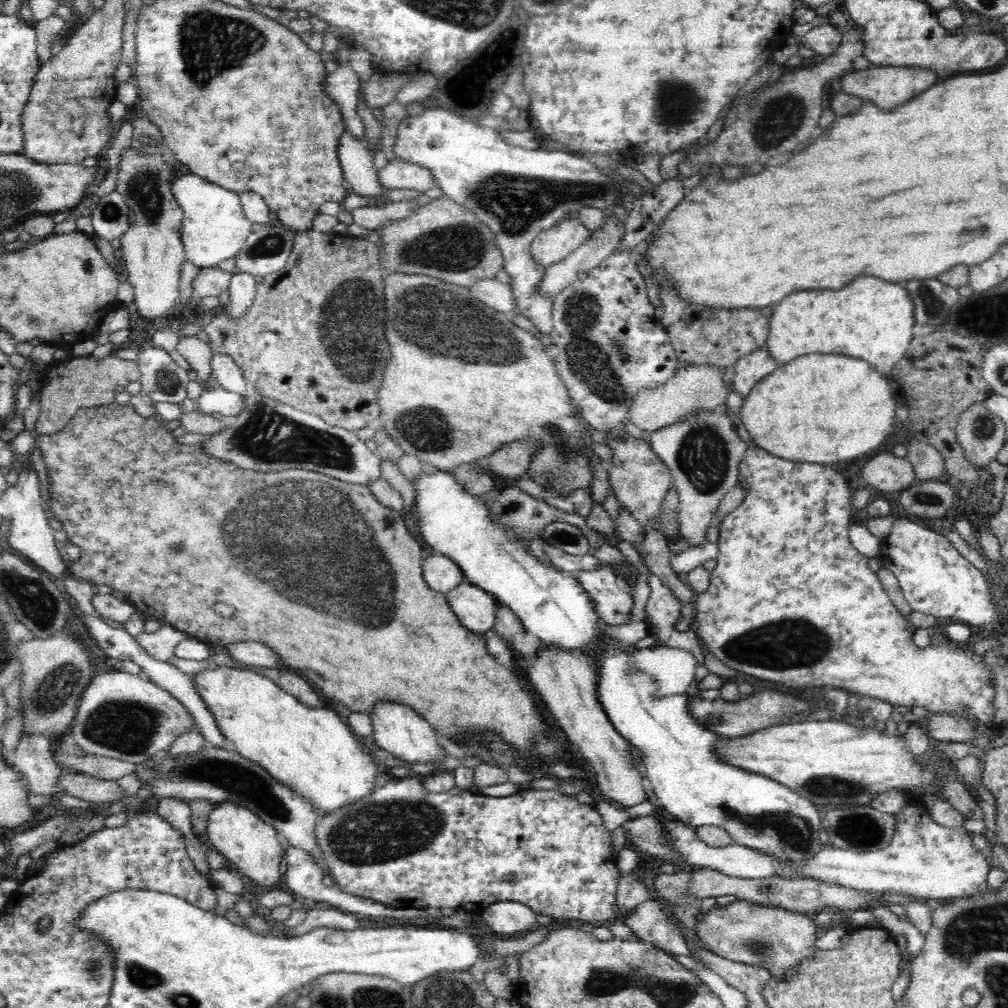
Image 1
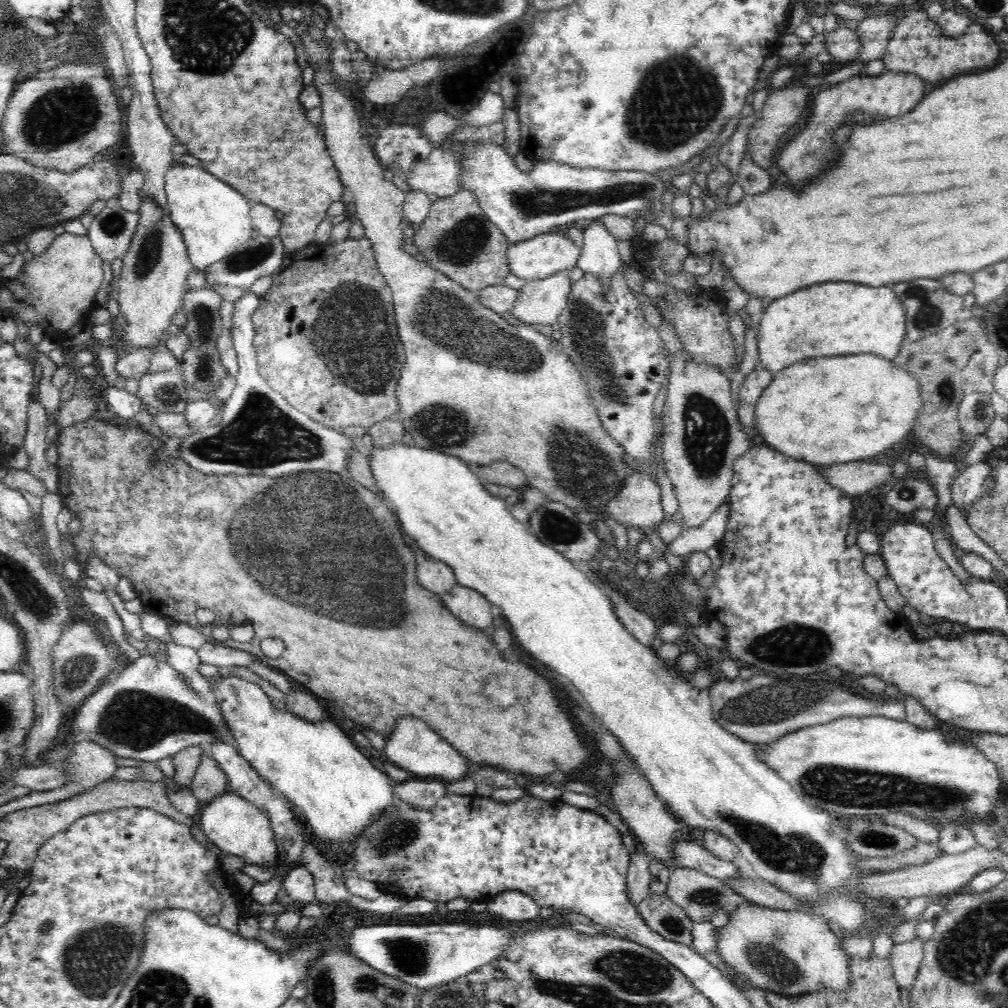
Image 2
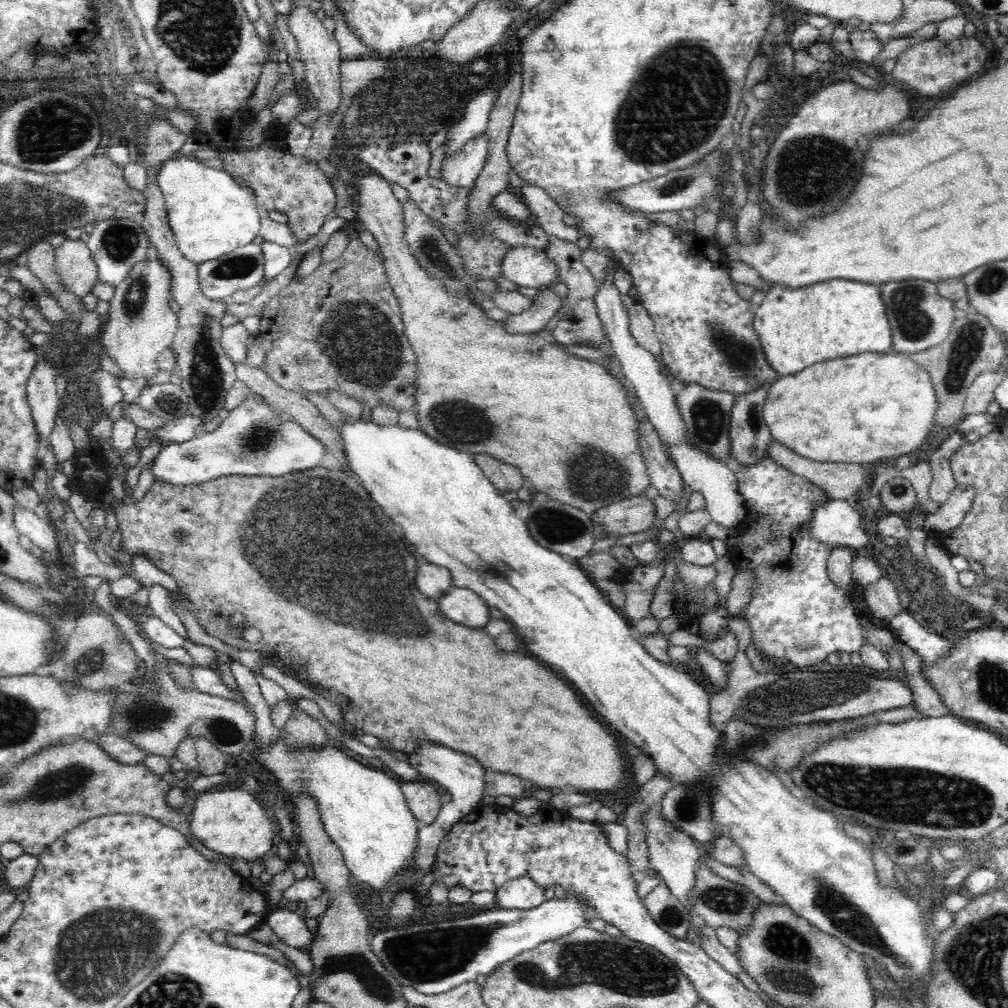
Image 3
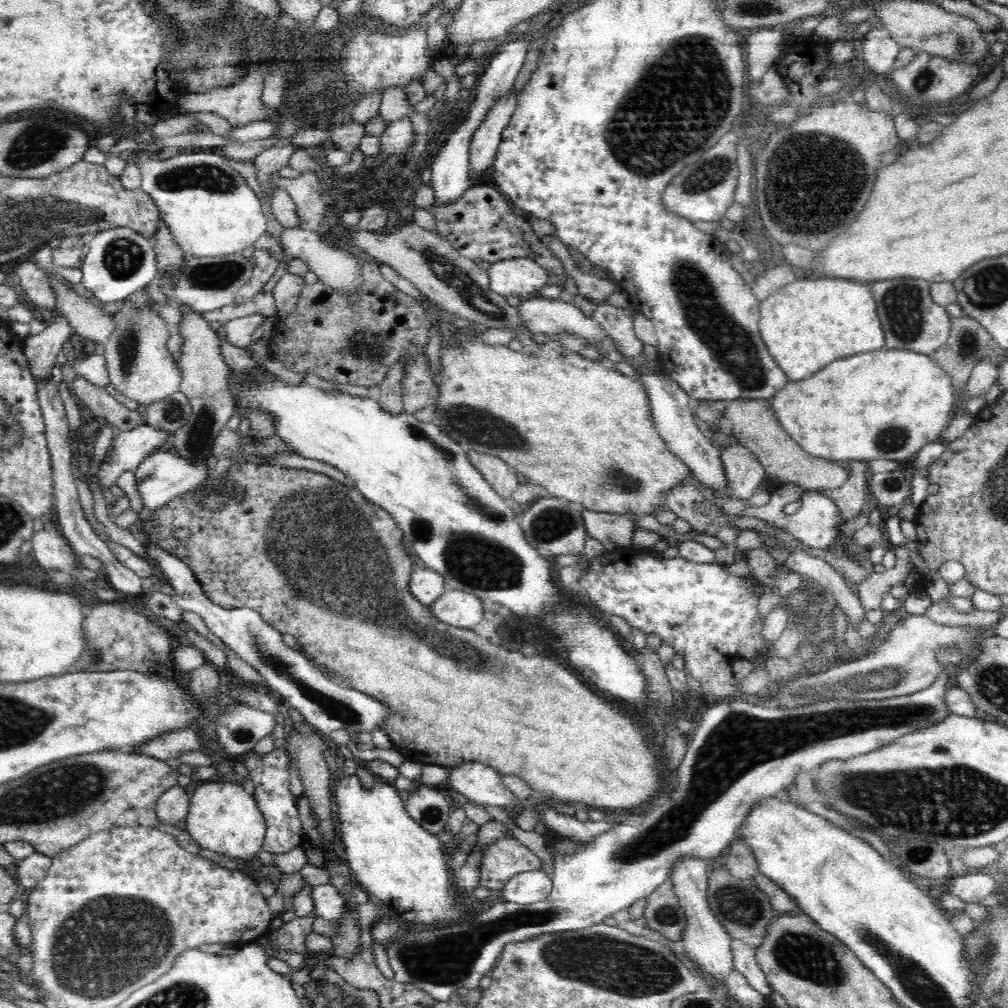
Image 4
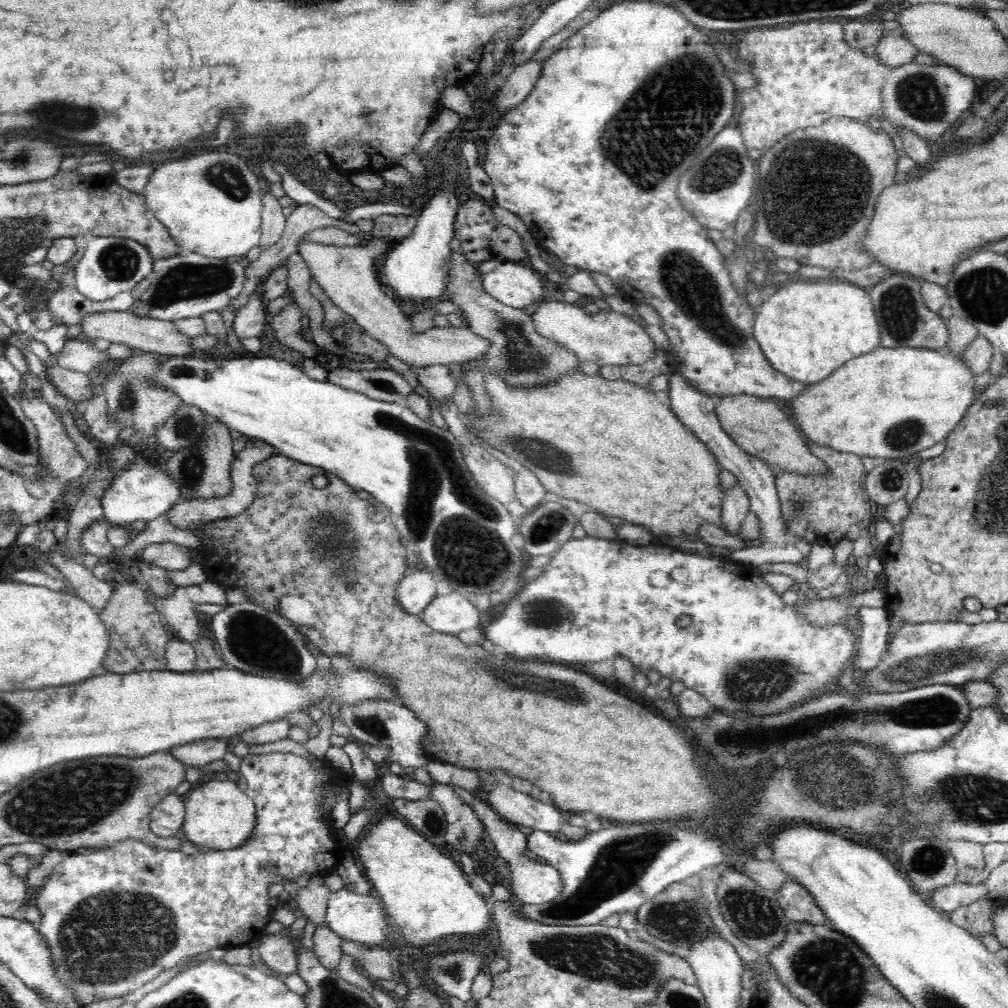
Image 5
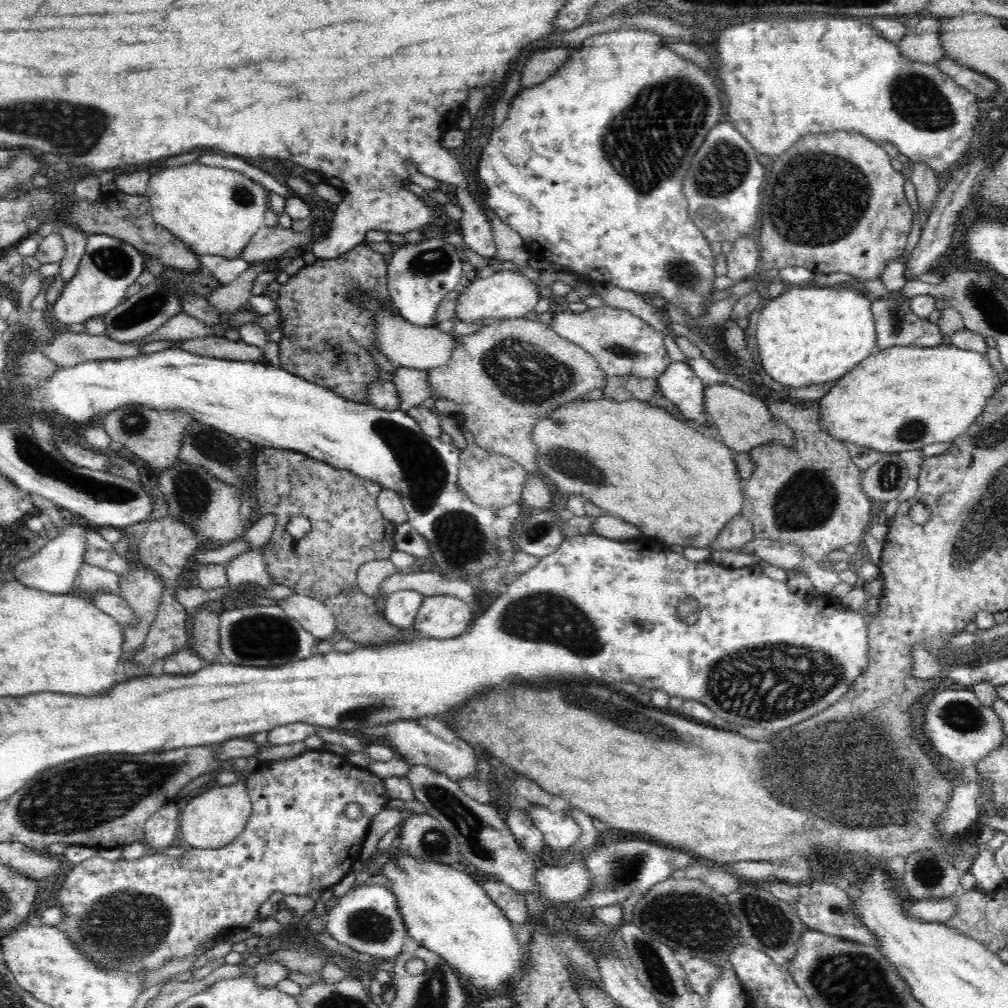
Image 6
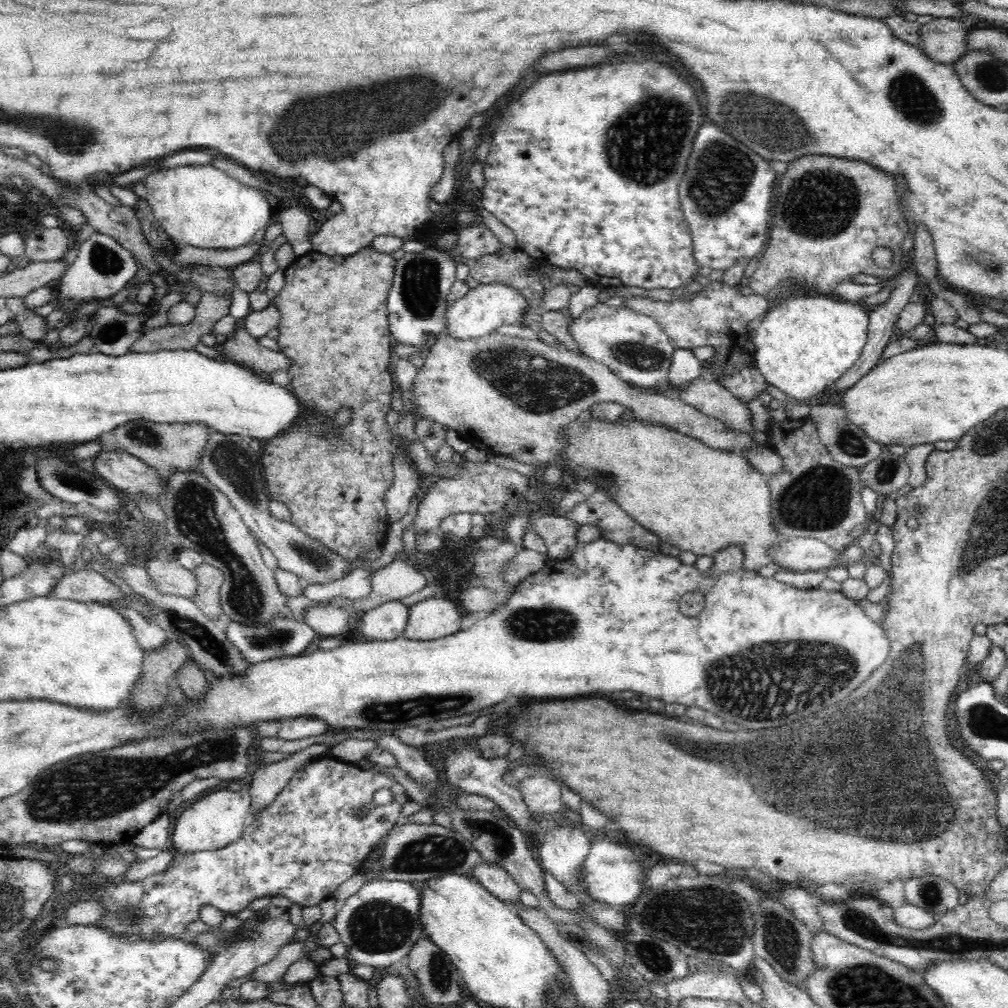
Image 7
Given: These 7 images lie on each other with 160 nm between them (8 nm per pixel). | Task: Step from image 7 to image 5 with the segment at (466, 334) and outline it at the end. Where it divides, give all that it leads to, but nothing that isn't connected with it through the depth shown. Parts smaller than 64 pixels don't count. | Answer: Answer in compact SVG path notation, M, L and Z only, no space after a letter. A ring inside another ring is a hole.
M501 263L482 276L482 288L498 302L524 310L542 301L542 267L528 263Z

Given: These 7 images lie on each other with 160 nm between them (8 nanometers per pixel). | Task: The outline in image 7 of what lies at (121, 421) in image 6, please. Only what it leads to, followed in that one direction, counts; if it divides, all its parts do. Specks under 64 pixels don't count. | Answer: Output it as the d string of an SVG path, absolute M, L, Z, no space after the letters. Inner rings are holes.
M146 420L126 422L118 428L114 428L114 434L116 434L118 442L124 446L124 451L130 452L152 466L166 482L170 481L178 472L200 472L198 468L200 454L204 452L204 446L208 442L211 431L214 430L204 423L154 423Z

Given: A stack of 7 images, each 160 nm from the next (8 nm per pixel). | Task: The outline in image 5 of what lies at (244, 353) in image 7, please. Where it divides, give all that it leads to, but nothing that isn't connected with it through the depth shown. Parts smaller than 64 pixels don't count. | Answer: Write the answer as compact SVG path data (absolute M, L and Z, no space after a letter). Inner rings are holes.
M130 309L124 311L97 311L84 316L82 320L81 334L91 340L104 339L110 343L126 345L138 351L146 353L156 353L160 355L203 355L204 352L195 350L191 346L188 336L181 334L175 327L173 321L158 320L157 318L140 318Z

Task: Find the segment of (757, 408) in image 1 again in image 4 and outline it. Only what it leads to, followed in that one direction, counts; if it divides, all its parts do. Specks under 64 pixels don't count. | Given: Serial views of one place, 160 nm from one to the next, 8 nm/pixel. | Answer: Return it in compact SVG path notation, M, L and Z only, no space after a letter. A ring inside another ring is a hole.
M879 349L836 360L814 378L790 381L772 398L775 416L782 428L806 453L832 462L871 461L883 458L910 459L930 443L941 440L954 413L952 376L930 355L902 349Z

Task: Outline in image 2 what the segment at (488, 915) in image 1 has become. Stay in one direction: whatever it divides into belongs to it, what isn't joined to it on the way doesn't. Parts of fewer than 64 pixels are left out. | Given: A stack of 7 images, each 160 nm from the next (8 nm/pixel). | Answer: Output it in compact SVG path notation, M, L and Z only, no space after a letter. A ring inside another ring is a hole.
M508 890L502 892L494 898L490 898L487 902L486 910L502 920L516 920L520 922L523 920L534 920L540 914L540 906L528 897L528 894L520 890Z

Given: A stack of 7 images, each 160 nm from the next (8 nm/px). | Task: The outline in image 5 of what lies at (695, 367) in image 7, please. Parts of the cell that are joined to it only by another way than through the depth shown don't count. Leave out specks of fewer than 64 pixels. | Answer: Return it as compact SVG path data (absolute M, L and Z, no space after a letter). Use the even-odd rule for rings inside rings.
M672 372L672 376L670 376L670 388L668 388L668 394L672 401L671 410L674 412L674 415L676 415L678 420L684 423L684 426L688 427L694 435L696 435L702 442L706 443L706 446L708 446L712 453L716 455L716 460L721 465L721 468L725 468L730 471L730 473L738 479L740 487L742 487L749 496L750 510L754 511L754 513L756 513L756 517L760 519L760 529L762 529L760 540L763 541L763 543L759 546L746 547L745 549L741 549L739 552L731 551L727 559L734 563L746 565L751 568L760 566L760 564L770 564L770 562L773 562L774 564L776 564L776 562L791 562L792 564L795 564L796 562L804 560L804 558L808 556L812 544L794 536L789 532L789 530L787 530L787 526L781 517L781 504L776 490L776 476L773 468L761 458L751 456L751 454L742 450L732 440L732 437L722 428L721 422L716 415L717 405L712 402L712 396L692 386L689 380L684 376L681 376L680 373Z

